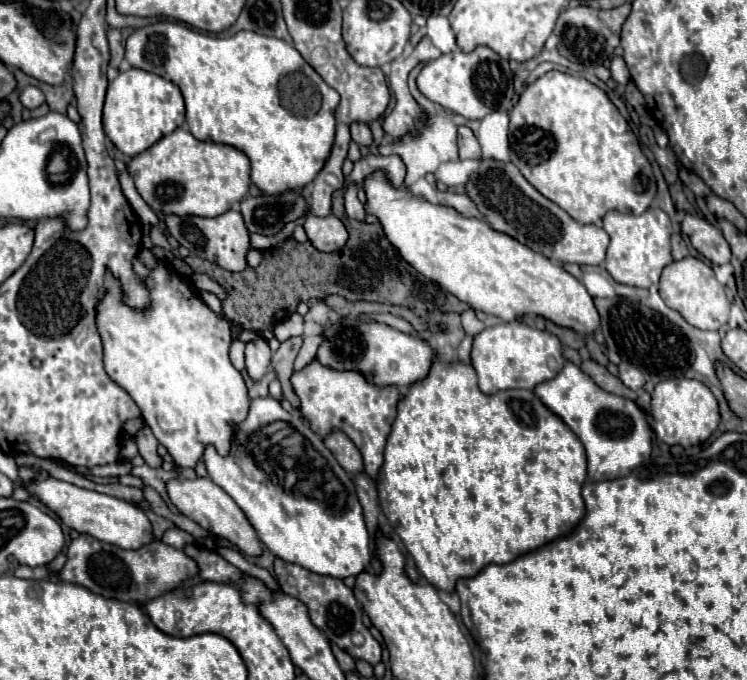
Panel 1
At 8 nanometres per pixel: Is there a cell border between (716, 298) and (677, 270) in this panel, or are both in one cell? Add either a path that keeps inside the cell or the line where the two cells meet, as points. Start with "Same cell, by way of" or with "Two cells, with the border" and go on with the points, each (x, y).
Same cell, by way of (700, 280)

